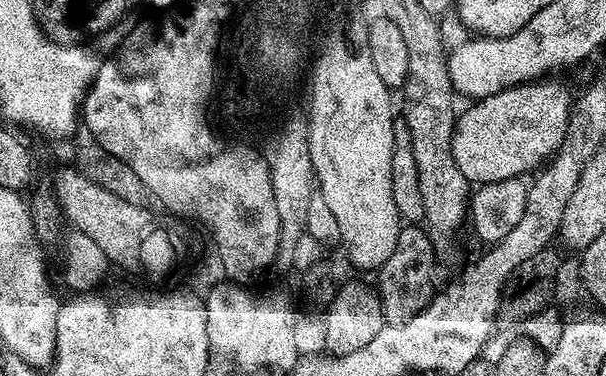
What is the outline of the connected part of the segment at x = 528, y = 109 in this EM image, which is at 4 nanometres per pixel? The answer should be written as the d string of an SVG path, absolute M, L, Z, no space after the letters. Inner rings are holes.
M553 79L530 81L527 85L516 85L490 97L474 100L470 104L473 106L458 116L457 125L453 129L451 151L459 171L463 171L465 178L474 186L524 178L524 173L532 174L540 170L546 162L557 156L565 136L569 134L569 115L573 111L575 97L569 94L563 82L549 80Z

